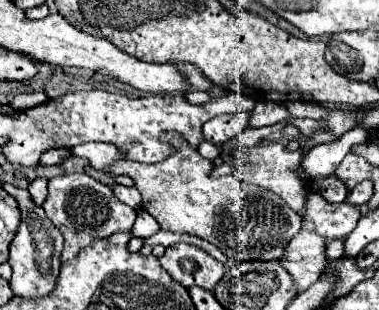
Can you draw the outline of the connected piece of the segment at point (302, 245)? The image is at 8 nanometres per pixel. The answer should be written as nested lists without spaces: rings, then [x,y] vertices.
[[[304,227],[286,245],[284,261],[280,261],[280,265],[292,275],[294,285],[300,291],[318,281],[322,269],[326,267],[326,245],[326,237]]]

